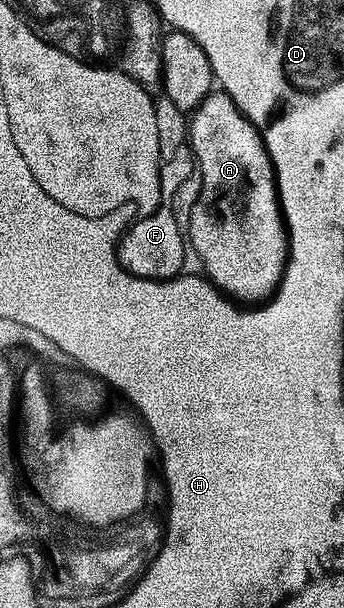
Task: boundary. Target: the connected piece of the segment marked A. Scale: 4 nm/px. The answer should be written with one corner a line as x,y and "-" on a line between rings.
212,91
191,114
188,122
187,140
196,149
195,168
201,169
204,173
203,197
200,197
200,204
196,205
196,217
192,217
192,237
196,237
196,248
200,249
201,260
207,263
206,272
208,278
211,284
217,287
232,285
233,291
240,293
241,298
239,297
239,300
241,302
263,303
267,301
268,298
275,293
277,287
280,286
280,280
284,274
284,264
288,261
288,235
284,228
284,219
276,195
276,174
272,172
272,161
268,157
264,140
260,137
260,133
256,127
250,123
248,116
236,106
234,99
230,99
230,95
223,91

